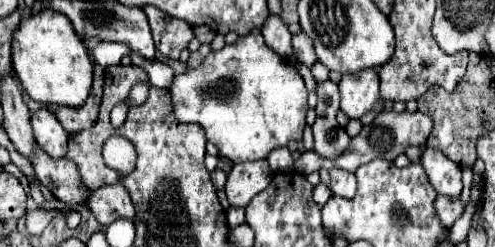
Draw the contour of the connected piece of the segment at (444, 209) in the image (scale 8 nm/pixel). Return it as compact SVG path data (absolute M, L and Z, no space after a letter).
M439 196L435 200L435 212L441 220L441 224L445 228L451 228L455 224L455 220L463 214L463 206L459 198L447 198L447 196Z

